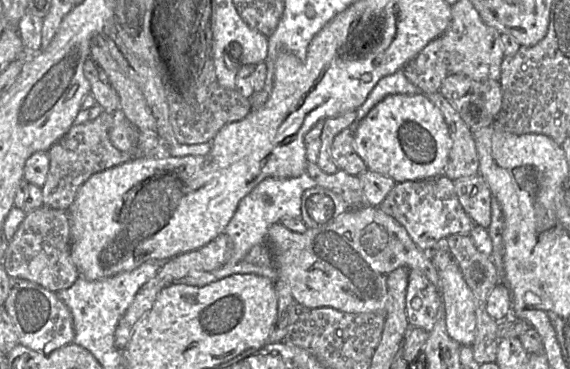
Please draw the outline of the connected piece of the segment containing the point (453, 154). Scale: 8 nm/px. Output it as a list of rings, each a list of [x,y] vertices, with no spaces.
[[[440,92],[426,96],[442,113],[451,138],[444,174],[452,181],[479,174],[475,141],[469,127]]]

